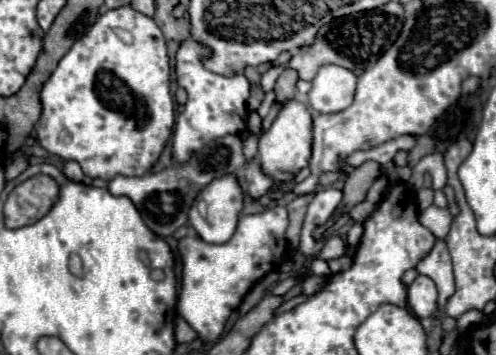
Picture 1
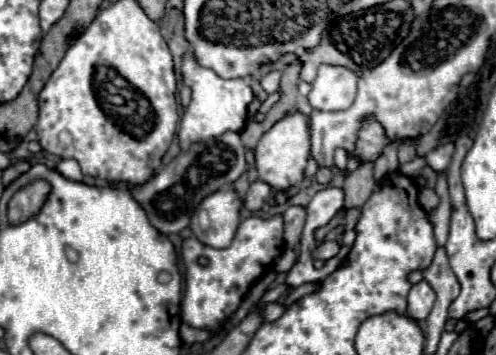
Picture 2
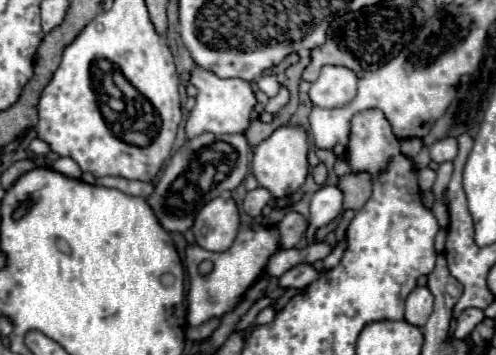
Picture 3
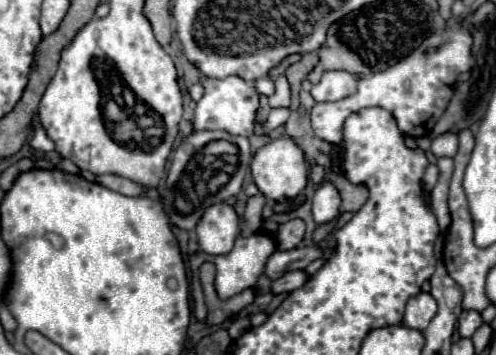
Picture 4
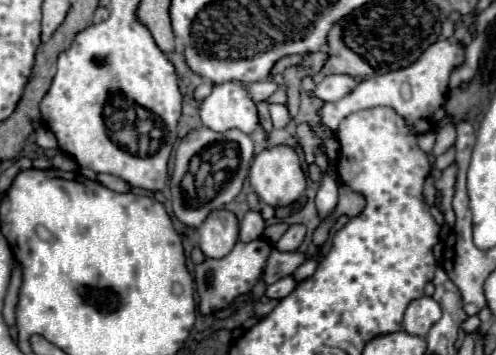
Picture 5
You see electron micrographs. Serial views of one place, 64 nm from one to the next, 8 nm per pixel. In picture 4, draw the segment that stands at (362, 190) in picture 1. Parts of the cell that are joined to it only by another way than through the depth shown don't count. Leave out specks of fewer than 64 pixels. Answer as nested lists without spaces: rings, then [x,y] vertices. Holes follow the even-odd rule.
[[[336,174],[330,180],[332,180],[332,184],[338,188],[338,192],[342,196],[340,212],[358,212],[364,206],[364,202],[368,200],[368,190],[364,186],[350,184],[342,174]]]

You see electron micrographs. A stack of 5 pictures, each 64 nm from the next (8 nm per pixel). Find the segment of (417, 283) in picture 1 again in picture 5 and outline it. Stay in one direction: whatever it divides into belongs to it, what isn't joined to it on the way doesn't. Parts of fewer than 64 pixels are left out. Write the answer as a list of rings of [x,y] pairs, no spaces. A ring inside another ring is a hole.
[[[428,296],[418,298],[418,300],[412,300],[412,304],[406,308],[402,328],[408,334],[424,338],[430,332],[430,328],[440,320],[440,316],[442,316],[442,310],[436,304],[436,300],[428,298]]]

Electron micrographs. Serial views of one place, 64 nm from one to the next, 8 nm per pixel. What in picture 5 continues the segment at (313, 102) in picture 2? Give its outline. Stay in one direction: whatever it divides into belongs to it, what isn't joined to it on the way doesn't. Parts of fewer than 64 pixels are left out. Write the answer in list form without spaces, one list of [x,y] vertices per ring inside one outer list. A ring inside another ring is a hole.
[[[332,74],[326,76],[316,88],[314,96],[324,102],[338,102],[340,98],[348,96],[356,88],[356,80],[348,74]]]

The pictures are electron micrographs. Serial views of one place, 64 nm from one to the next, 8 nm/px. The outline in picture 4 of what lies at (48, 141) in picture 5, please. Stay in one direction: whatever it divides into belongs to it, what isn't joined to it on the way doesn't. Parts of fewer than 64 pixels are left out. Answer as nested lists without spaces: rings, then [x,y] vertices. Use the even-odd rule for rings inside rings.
[[[42,127],[34,130],[33,138],[30,142],[30,146],[40,152],[49,152],[55,149],[54,142],[47,136],[45,130]]]

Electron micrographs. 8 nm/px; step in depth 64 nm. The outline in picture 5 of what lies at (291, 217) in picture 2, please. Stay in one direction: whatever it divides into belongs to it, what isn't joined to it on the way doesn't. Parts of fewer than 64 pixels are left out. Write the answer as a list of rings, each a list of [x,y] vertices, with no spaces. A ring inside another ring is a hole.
[[[300,224],[290,226],[288,232],[278,240],[276,248],[282,250],[282,252],[294,252],[294,250],[298,250],[298,246],[302,244],[304,234],[306,234],[306,228],[304,228],[304,226],[300,226]]]

